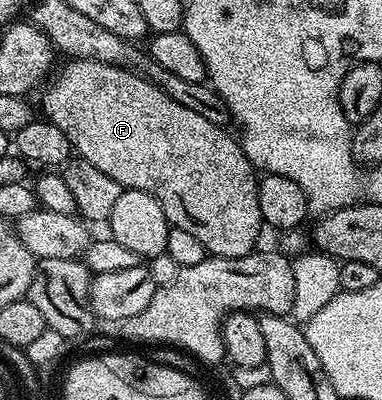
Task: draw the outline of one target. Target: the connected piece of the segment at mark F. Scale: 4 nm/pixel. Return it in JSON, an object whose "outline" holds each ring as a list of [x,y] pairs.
{"outline":[[[76,58],[68,59],[66,63],[42,89],[41,116],[64,132],[78,159],[109,174],[109,178],[124,190],[132,188],[153,194],[153,198],[161,202],[161,210],[165,210],[165,218],[172,228],[194,234],[211,256],[241,258],[256,251],[259,231],[265,228],[261,206],[257,202],[257,172],[243,153],[242,143],[236,137],[234,140],[226,132],[226,127],[209,122],[209,118],[201,118],[201,114],[181,106],[181,102],[165,94],[161,86],[129,68]]]}

